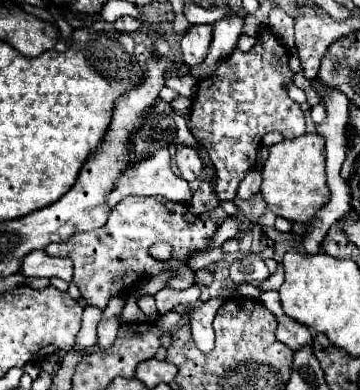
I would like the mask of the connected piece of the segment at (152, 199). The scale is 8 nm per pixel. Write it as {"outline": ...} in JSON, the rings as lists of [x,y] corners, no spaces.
{"outline":[[[127,196],[123,198],[109,214],[109,220],[103,228],[77,234],[65,244],[49,244],[45,252],[49,256],[69,256],[75,262],[75,276],[73,282],[79,286],[81,296],[87,298],[91,306],[97,306],[105,310],[111,296],[117,294],[129,294],[133,286],[139,284],[145,276],[155,276],[163,272],[167,266],[177,270],[179,274],[171,278],[171,288],[185,290],[193,284],[193,272],[185,266],[183,260],[171,260],[169,264],[159,264],[149,256],[149,246],[155,242],[167,242],[173,246],[175,256],[189,256],[191,252],[203,252],[211,236],[217,230],[217,224],[207,218],[197,218],[195,224],[187,224],[183,220],[183,214],[187,210],[187,204],[171,202],[161,196]]]}

